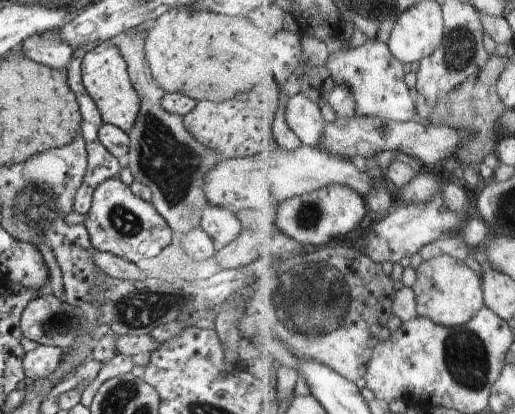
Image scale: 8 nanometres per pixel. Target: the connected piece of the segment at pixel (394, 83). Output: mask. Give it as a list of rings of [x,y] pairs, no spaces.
[[[370,39],[367,42],[354,49],[348,48],[346,45],[337,52],[331,54],[331,58],[327,60],[327,67],[333,73],[333,78],[338,85],[348,84],[357,96],[357,116],[383,117],[383,120],[390,121],[413,121],[420,120],[419,114],[419,94],[415,92],[415,87],[411,88],[411,84],[407,84],[408,66],[392,51],[390,43],[383,40]]]

